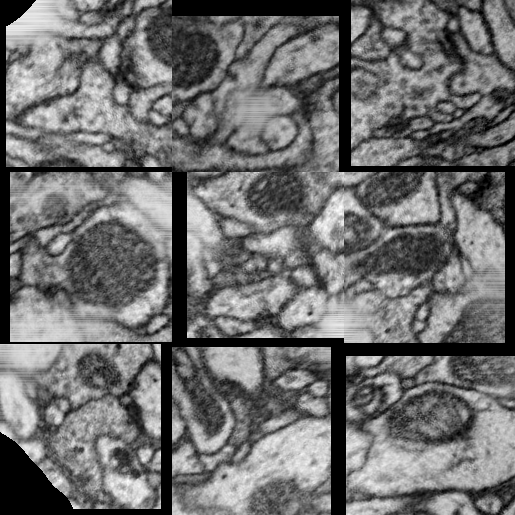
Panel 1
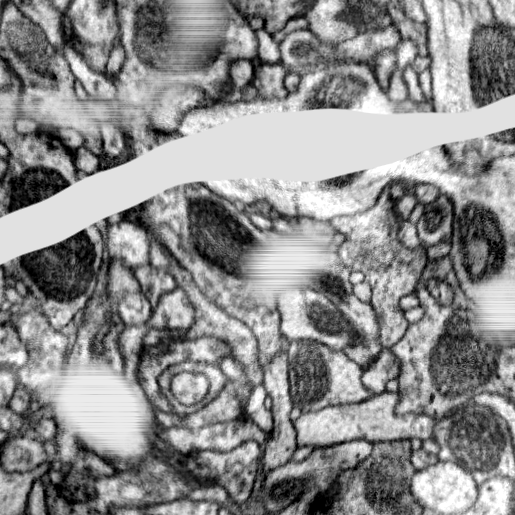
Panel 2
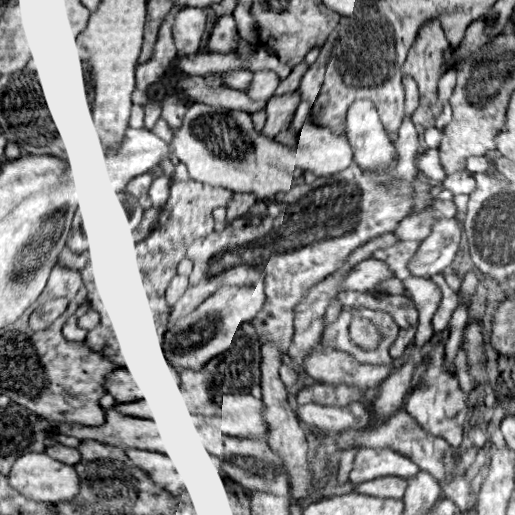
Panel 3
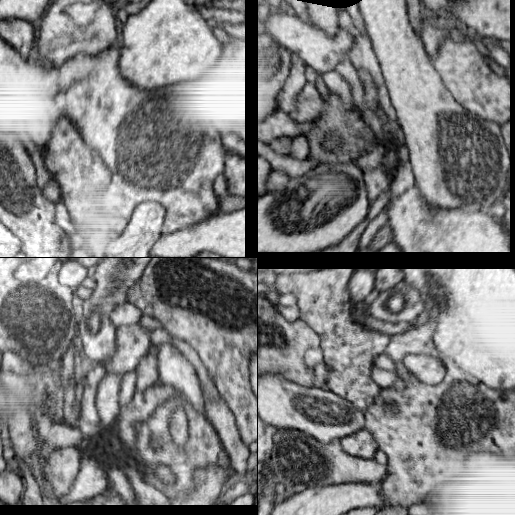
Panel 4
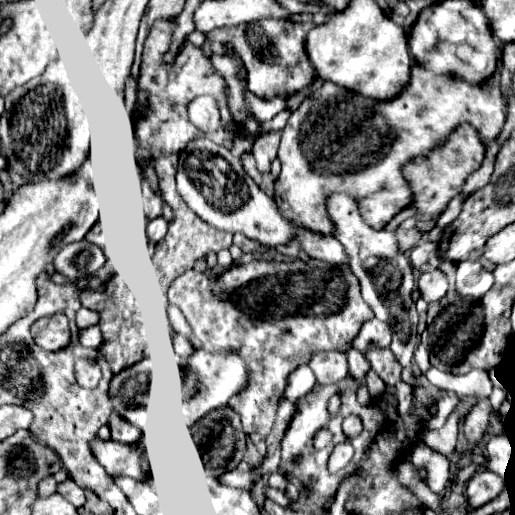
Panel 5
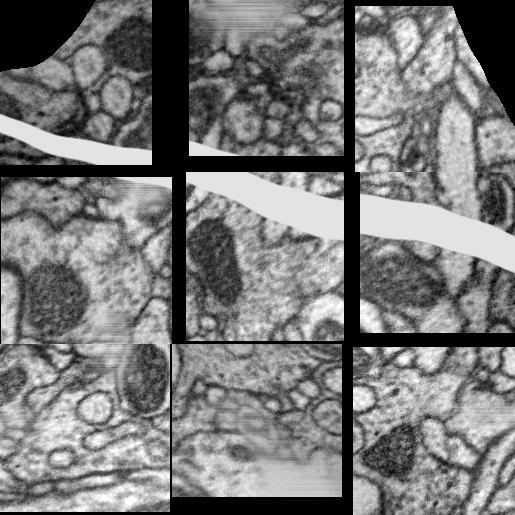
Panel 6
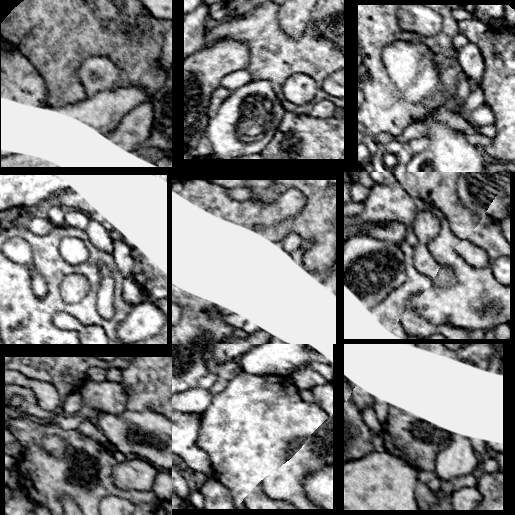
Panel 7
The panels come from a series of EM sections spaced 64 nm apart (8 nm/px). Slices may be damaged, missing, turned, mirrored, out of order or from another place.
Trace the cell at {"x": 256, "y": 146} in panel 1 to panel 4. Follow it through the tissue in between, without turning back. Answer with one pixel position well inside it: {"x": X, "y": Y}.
{"x": 130, "y": 341}

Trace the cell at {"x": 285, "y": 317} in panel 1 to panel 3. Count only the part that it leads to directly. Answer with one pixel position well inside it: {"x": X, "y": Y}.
{"x": 240, "y": 204}

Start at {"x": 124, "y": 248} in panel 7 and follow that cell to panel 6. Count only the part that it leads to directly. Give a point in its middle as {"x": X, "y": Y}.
{"x": 382, "y": 190}

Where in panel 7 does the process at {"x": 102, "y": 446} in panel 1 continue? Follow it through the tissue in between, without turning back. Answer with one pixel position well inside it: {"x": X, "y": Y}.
{"x": 458, "y": 458}

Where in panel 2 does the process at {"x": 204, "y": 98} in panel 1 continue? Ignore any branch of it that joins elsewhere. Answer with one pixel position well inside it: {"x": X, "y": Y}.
{"x": 127, "y": 239}

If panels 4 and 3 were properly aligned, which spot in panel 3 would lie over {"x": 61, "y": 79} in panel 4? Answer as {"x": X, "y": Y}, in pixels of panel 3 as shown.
{"x": 436, "y": 0}

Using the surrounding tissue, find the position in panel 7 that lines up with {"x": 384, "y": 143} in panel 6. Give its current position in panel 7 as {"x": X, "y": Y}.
{"x": 51, "y": 257}

